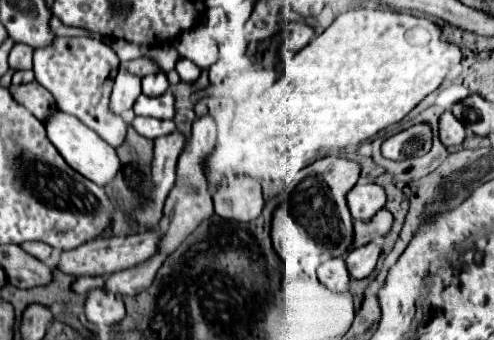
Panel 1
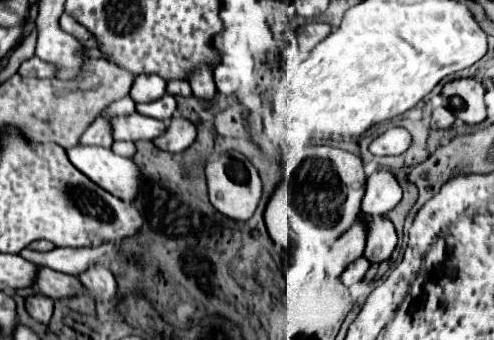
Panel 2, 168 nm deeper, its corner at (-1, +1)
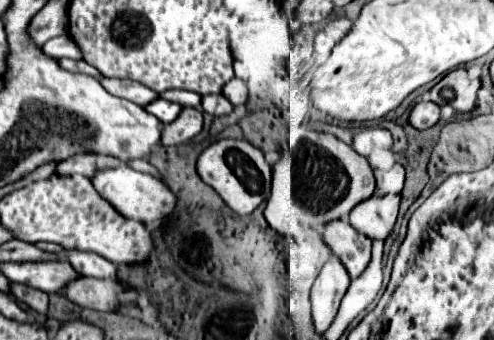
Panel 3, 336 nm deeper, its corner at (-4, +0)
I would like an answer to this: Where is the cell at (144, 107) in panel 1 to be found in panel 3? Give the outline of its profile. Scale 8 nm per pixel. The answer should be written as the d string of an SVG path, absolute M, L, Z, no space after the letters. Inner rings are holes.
M158 97L156 101L152 101L152 103L146 105L144 109L146 109L148 113L152 113L154 117L158 117L162 123L172 123L172 121L180 115L180 111L182 111L182 107L180 107L178 103L164 101L162 97Z

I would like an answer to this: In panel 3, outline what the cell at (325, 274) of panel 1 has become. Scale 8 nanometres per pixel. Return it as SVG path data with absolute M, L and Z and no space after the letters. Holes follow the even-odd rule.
M348 219L328 223L322 237L328 239L328 243L334 243L334 255L340 257L346 271L350 273L350 279L356 279L364 273L370 263L372 241L362 233L354 231Z

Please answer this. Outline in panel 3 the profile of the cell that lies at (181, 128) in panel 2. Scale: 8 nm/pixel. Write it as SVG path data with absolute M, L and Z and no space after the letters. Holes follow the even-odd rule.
M184 107L178 119L164 125L162 145L182 145L202 131L202 113L192 107Z

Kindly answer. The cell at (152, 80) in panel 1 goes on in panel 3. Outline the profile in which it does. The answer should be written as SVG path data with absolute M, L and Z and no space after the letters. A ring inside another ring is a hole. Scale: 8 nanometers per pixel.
M102 77L100 83L108 93L112 93L112 95L116 95L120 99L128 99L128 101L140 105L140 107L146 107L148 103L152 103L158 97L158 93L152 91L150 87L144 87L142 83L136 83L136 81L130 81L130 79Z

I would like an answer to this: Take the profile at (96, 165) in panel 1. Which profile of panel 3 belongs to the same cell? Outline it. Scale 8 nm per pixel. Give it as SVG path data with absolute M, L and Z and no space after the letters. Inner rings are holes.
M128 165L112 167L112 169L98 169L96 175L92 177L92 185L104 199L108 199L116 207L116 211L126 215L128 219L138 219L142 223L160 221L164 215L172 213L174 205L176 205L174 193L160 179L156 179L148 173L140 173Z

